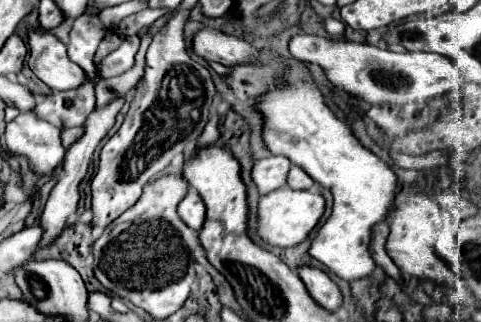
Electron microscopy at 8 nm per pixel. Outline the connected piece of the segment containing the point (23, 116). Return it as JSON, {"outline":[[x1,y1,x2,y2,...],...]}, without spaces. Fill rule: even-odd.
{"outline":[[21,112,13,122,7,124,5,142,9,150,25,156,39,176,49,176,63,160,61,130,47,120,33,116,33,112]]}

